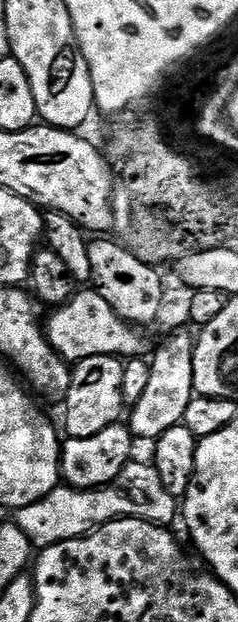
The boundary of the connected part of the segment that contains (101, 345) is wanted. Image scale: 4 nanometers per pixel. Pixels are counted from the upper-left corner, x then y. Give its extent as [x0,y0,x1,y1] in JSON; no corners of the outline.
[45,289,143,364]

